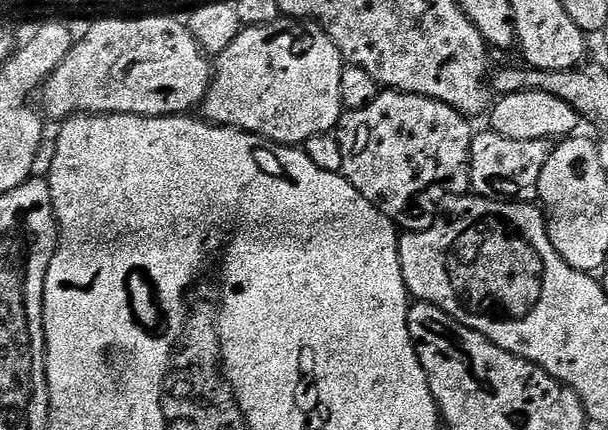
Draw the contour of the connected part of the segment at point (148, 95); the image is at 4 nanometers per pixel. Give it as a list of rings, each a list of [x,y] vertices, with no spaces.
[[[143,16],[140,20],[99,20],[80,40],[78,37],[72,43],[69,54],[61,62],[61,66],[57,66],[57,70],[53,70],[53,74],[48,76],[46,82],[43,83],[41,97],[43,96],[44,109],[42,108],[42,111],[48,117],[51,115],[56,122],[62,122],[76,114],[94,114],[96,116],[177,116],[190,113],[202,105],[203,99],[211,88],[212,79],[212,61],[209,59],[208,53],[199,47],[199,43],[193,38],[190,27],[184,21],[182,24],[181,21],[174,20],[171,16]]]

